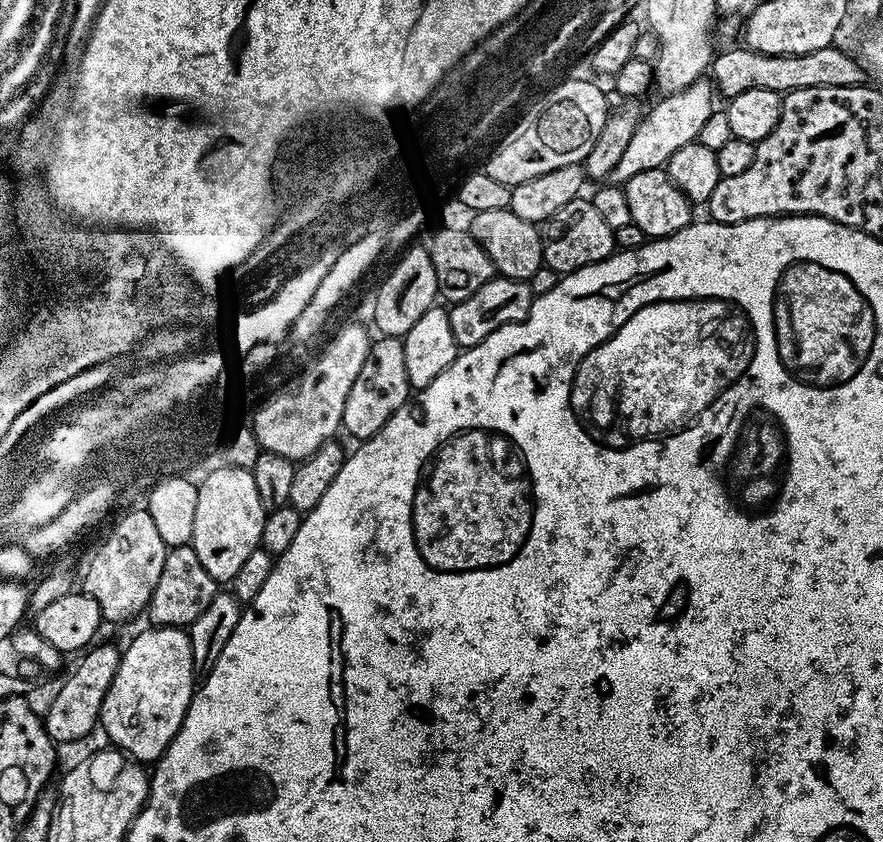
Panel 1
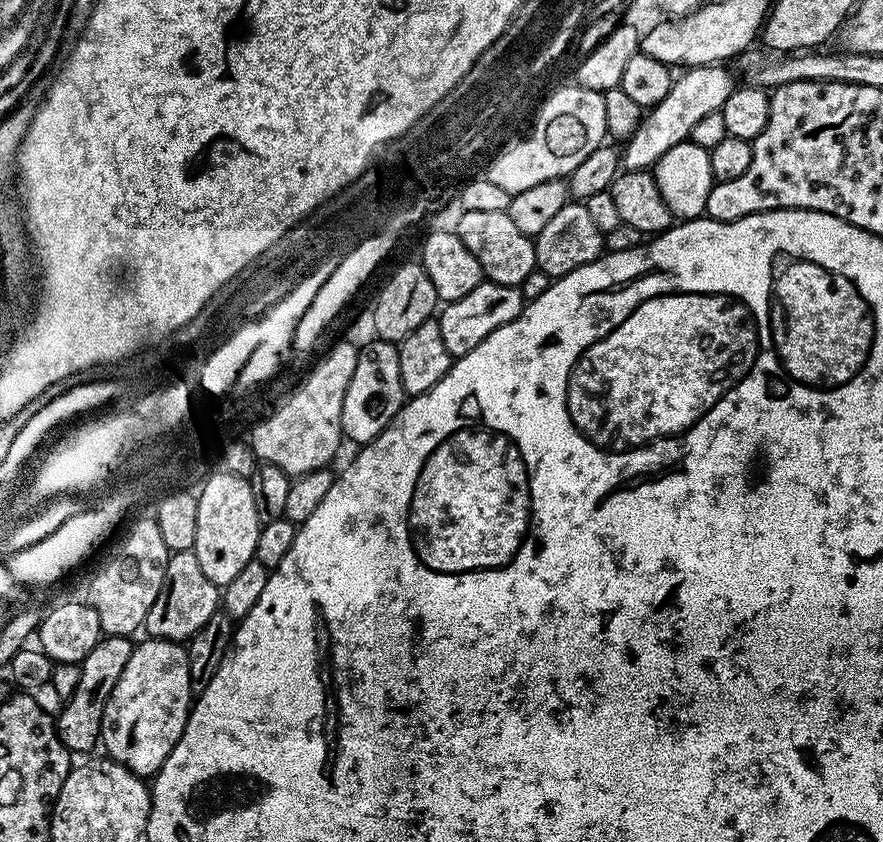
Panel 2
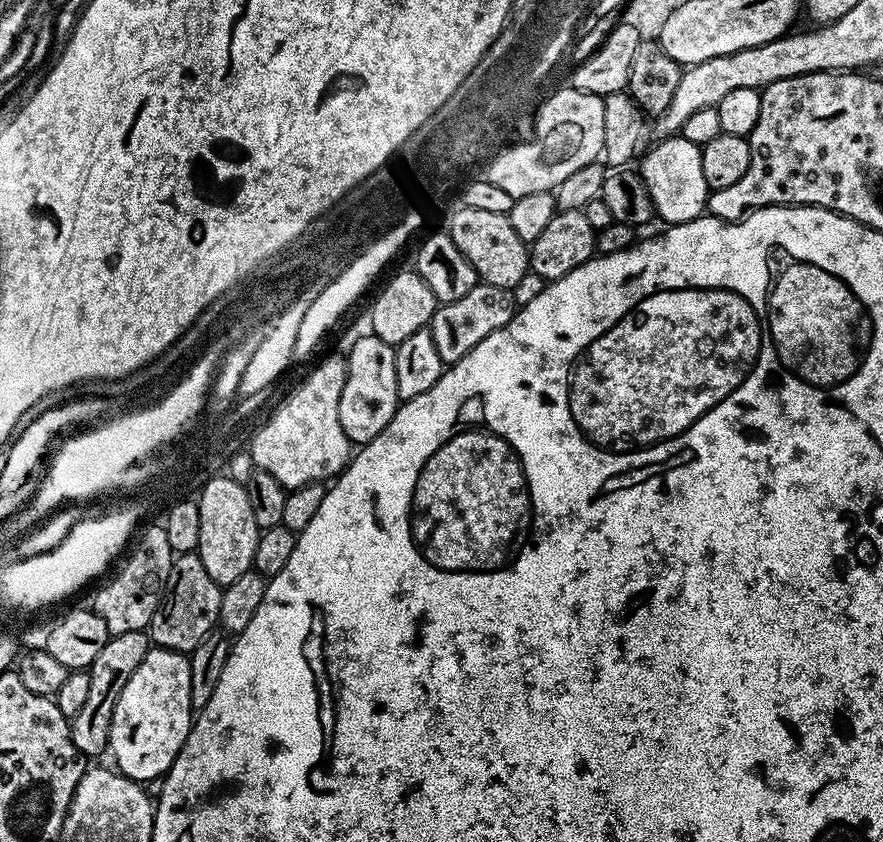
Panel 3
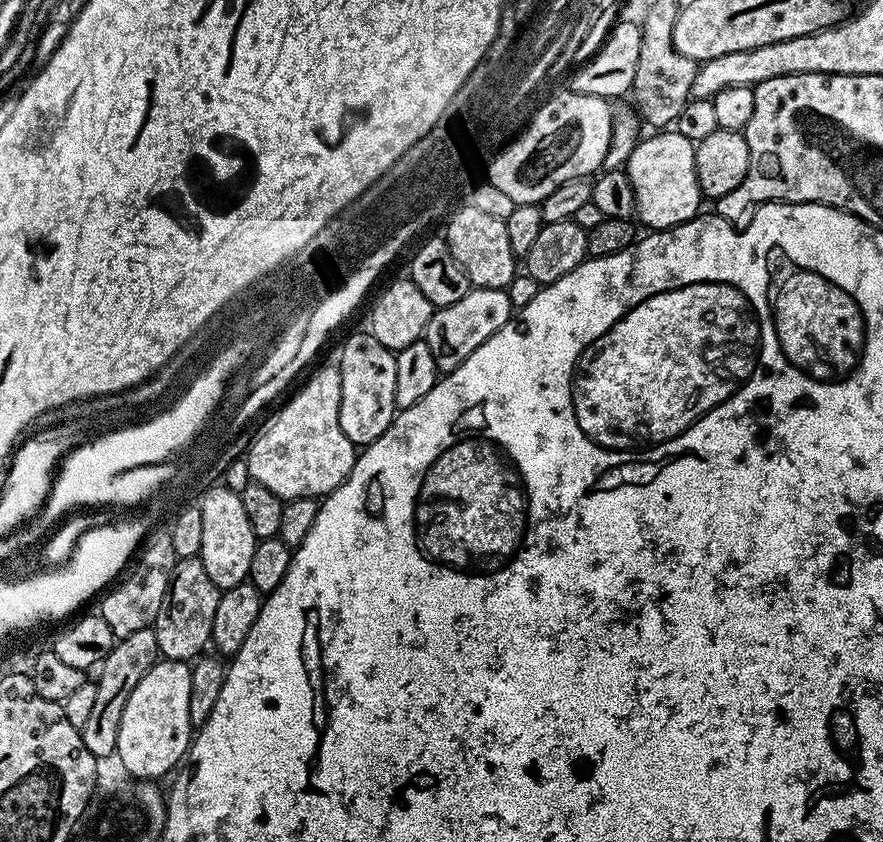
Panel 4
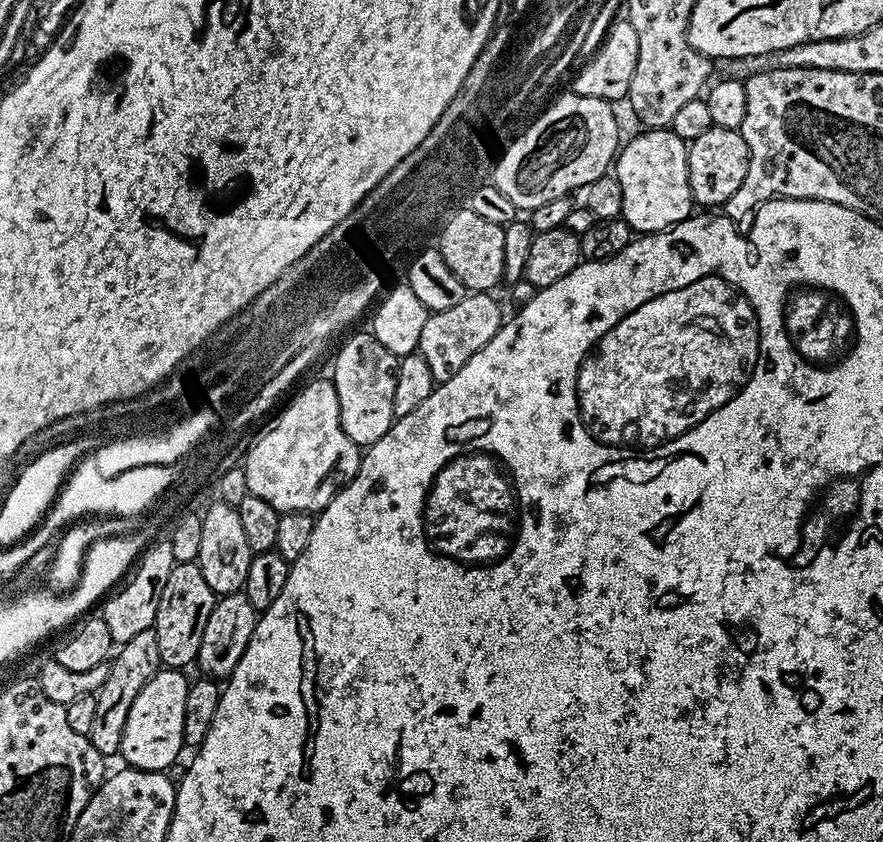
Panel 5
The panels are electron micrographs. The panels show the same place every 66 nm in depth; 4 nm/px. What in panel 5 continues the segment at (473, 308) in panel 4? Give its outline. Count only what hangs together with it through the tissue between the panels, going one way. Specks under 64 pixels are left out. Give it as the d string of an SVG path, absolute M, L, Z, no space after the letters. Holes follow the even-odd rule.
M473 292L466 294L458 306L450 306L450 310L433 312L426 318L426 326L422 326L419 354L426 358L426 366L430 366L430 374L438 382L454 378L494 334L498 334L500 325L506 313L500 309L500 304L495 300L495 295L486 292Z

